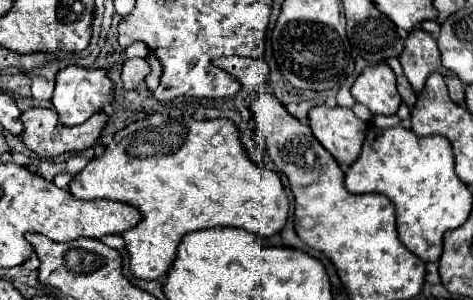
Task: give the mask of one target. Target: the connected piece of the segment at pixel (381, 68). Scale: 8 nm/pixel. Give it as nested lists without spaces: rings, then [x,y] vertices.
[[[388,64],[364,68],[352,84],[352,96],[372,114],[382,116],[394,116],[402,102],[396,90],[396,76]]]

